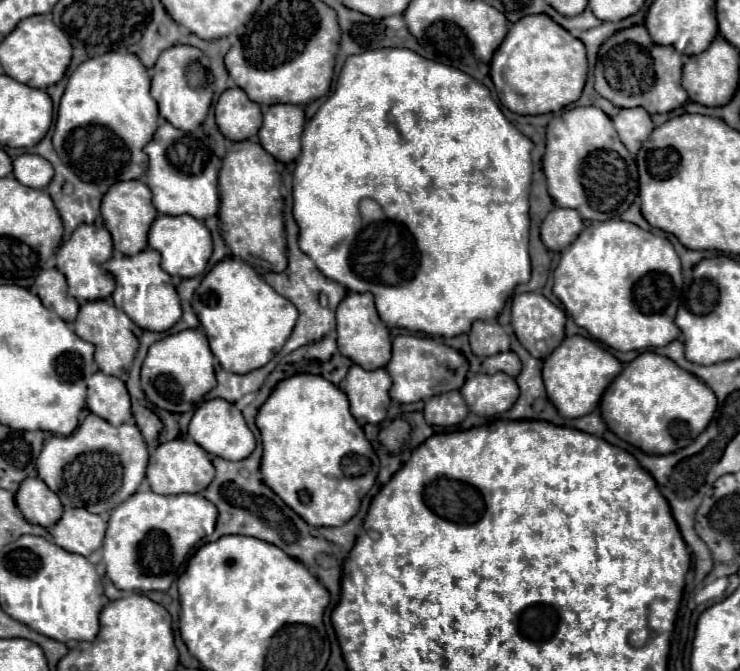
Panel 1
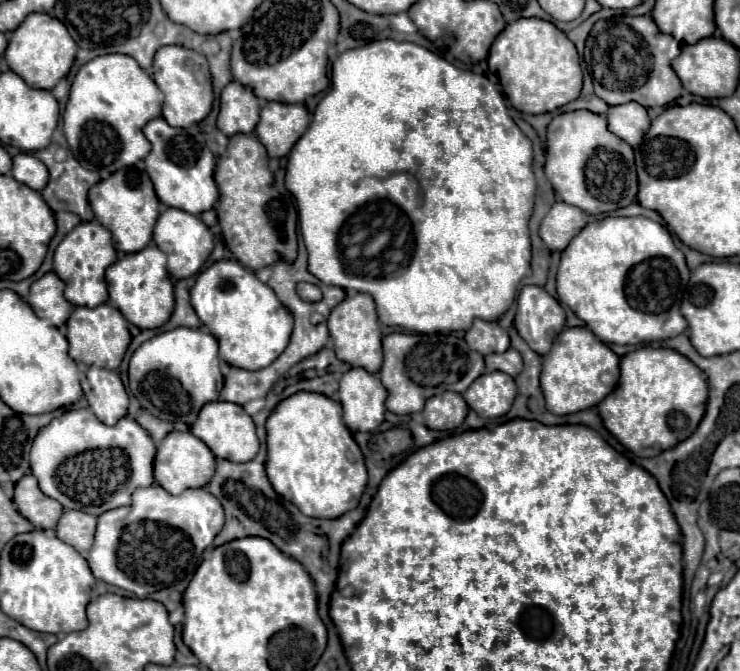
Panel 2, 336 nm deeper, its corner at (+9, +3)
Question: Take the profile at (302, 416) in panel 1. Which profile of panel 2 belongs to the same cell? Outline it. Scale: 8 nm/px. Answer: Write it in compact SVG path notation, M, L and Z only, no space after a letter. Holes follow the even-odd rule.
M296 392L276 406L272 416L266 420L266 432L266 474L270 478L270 484L282 498L290 500L302 514L312 518L338 518L358 506L368 476L364 456L342 420L342 406L338 402L328 396L318 396L316 392Z

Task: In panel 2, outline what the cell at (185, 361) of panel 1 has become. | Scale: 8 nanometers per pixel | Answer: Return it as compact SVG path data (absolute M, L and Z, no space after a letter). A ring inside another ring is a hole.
M174 328L162 334L156 334L154 338L146 340L130 358L130 390L134 392L134 396L138 398L138 402L156 418L166 420L166 422L186 422L186 424L194 424L194 420L198 418L198 412L202 410L204 404L218 400L218 392L224 386L224 378L220 372L220 358L218 358L218 342L214 340L214 336L206 330L196 330L196 328Z

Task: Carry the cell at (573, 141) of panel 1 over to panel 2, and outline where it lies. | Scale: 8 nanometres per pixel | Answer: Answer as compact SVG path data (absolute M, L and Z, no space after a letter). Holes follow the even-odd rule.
M588 110L566 112L550 122L544 172L560 200L588 214L614 212L632 204L638 194L634 150L608 130L604 116Z

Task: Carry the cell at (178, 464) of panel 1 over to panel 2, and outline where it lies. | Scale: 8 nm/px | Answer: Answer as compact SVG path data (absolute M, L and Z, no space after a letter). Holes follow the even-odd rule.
M170 432L160 444L154 460L154 480L170 494L180 494L188 488L202 488L210 482L216 470L216 458L210 448L192 432Z

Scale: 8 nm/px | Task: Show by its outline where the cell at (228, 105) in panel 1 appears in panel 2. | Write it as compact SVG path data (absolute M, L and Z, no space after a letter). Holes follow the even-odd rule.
M234 80L220 94L218 130L226 136L234 136L238 132L252 134L258 124L258 112L260 104L252 88L246 88Z

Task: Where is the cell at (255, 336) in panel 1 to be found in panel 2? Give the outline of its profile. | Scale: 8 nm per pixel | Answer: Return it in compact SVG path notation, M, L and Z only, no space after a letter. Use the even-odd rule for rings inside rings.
M220 260L206 268L198 276L190 296L200 322L220 340L220 358L230 366L262 370L270 366L290 342L292 314L274 296L274 290L256 278L254 270L236 260Z

